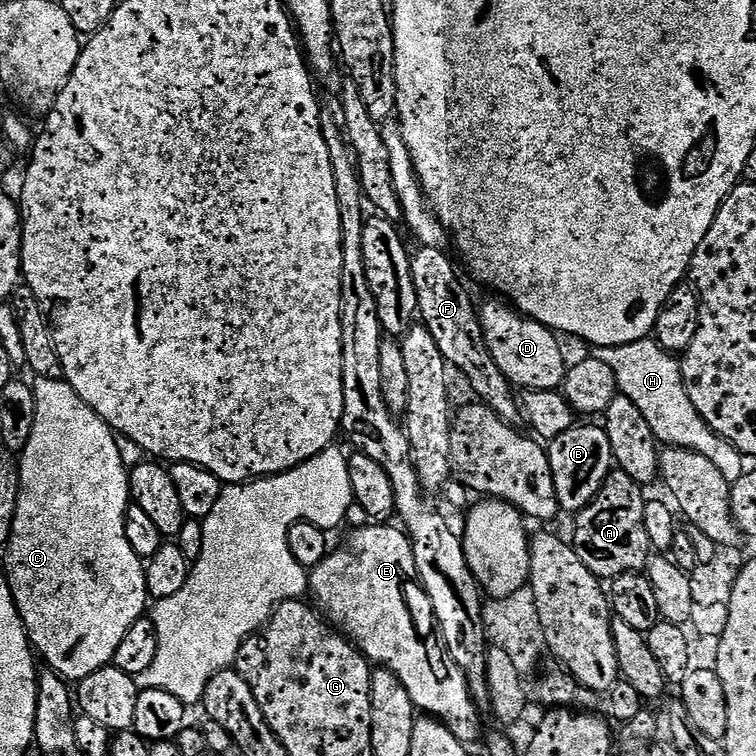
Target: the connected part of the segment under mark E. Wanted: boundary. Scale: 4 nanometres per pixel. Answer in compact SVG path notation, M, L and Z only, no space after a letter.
M371 522L364 528L353 527L345 538L341 548L333 547L322 562L318 562L310 572L310 596L317 600L319 611L355 647L361 656L373 665L388 668L401 680L402 686L410 696L416 710L429 716L435 716L458 738L465 746L480 736L481 709L477 708L472 700L466 678L458 666L446 659L446 649L439 635L424 637L420 628L437 627L436 617L427 599L420 598L417 604L412 604L410 596L400 596L400 588L409 594L421 591L419 579L412 577L412 563L414 563L414 550L408 538L407 531L399 527L391 528L388 522Z

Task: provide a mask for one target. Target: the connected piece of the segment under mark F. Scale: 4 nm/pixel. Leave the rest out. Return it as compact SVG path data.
M421 245L418 252L414 252L411 257L411 272L416 288L418 314L421 323L430 330L434 340L438 344L438 350L441 350L445 361L456 371L460 370L468 380L475 396L481 403L494 410L499 416L505 418L519 417L521 410L519 399L517 398L513 385L499 369L498 364L494 361L493 355L490 354L486 346L485 334L481 328L480 318L476 302L473 302L469 292L458 278L458 274L451 262L446 256L448 255L443 249L436 247L426 247Z

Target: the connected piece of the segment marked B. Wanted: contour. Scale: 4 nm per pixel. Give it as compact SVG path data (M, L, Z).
M577 424L547 445L551 473L554 474L555 496L563 513L578 514L590 504L613 471L615 460L609 435L601 425Z

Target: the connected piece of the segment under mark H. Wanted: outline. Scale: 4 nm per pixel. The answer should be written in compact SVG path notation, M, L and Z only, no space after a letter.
M645 338L617 348L595 349L594 356L614 370L619 395L630 398L630 402L642 410L646 422L650 422L650 430L654 430L661 445L673 448L697 447L696 424L701 423L701 418L698 410L694 410L694 402L690 402L690 394L686 394L680 360L673 353L667 352L655 339Z

